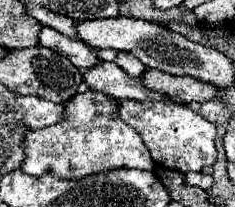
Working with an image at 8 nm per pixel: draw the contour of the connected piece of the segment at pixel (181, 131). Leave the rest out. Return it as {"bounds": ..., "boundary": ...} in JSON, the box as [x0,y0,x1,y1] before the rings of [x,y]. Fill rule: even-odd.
{"bounds":[117,100,217,172],"boundary":[[[119,100],[117,112],[125,124],[135,128],[151,152],[155,164],[167,170],[179,172],[201,172],[203,166],[213,166],[217,160],[215,150],[215,126],[199,116],[195,110],[185,104],[175,104],[167,100],[159,102],[135,102],[135,100]]]}

